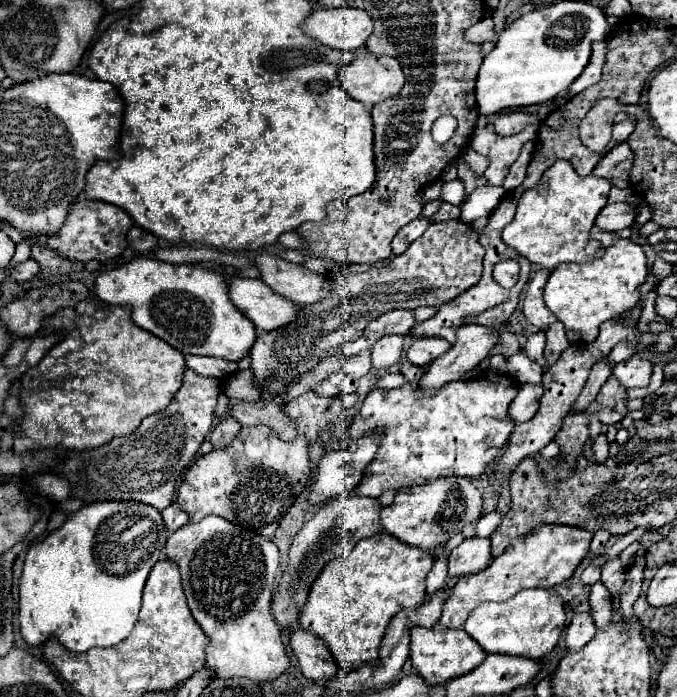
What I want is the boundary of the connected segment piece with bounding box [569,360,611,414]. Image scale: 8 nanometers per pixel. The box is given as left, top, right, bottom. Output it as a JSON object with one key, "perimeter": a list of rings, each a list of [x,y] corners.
{"perimeter":[[[601,360],[599,364],[595,364],[595,366],[591,368],[591,372],[589,372],[589,378],[587,378],[587,382],[585,382],[579,398],[573,402],[569,414],[583,412],[583,410],[595,400],[599,388],[605,384],[605,380],[607,380],[609,376],[611,376],[611,366],[609,366],[605,360]]]}

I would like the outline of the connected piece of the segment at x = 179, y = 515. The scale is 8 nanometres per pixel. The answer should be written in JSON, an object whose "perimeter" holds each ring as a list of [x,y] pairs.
{"perimeter":[[[171,502],[165,510],[161,510],[161,516],[163,516],[163,522],[167,526],[167,530],[177,530],[181,526],[185,526],[189,522],[187,518],[187,512],[181,510],[181,506],[177,502]]]}

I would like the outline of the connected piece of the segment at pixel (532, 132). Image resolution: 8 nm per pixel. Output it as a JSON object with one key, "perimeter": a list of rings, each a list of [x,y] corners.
{"perimeter":[[[527,126],[523,132],[515,136],[499,136],[493,130],[477,130],[471,138],[471,146],[475,152],[483,154],[489,160],[489,168],[485,170],[485,178],[493,186],[501,186],[503,178],[509,170],[509,166],[517,160],[521,146],[527,140],[533,140],[537,136],[539,126]]]}

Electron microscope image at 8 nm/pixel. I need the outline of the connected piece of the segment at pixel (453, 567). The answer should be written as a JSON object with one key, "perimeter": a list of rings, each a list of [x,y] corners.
{"perimeter":[[[465,538],[449,556],[449,574],[451,576],[469,576],[487,568],[491,556],[489,538]]]}

